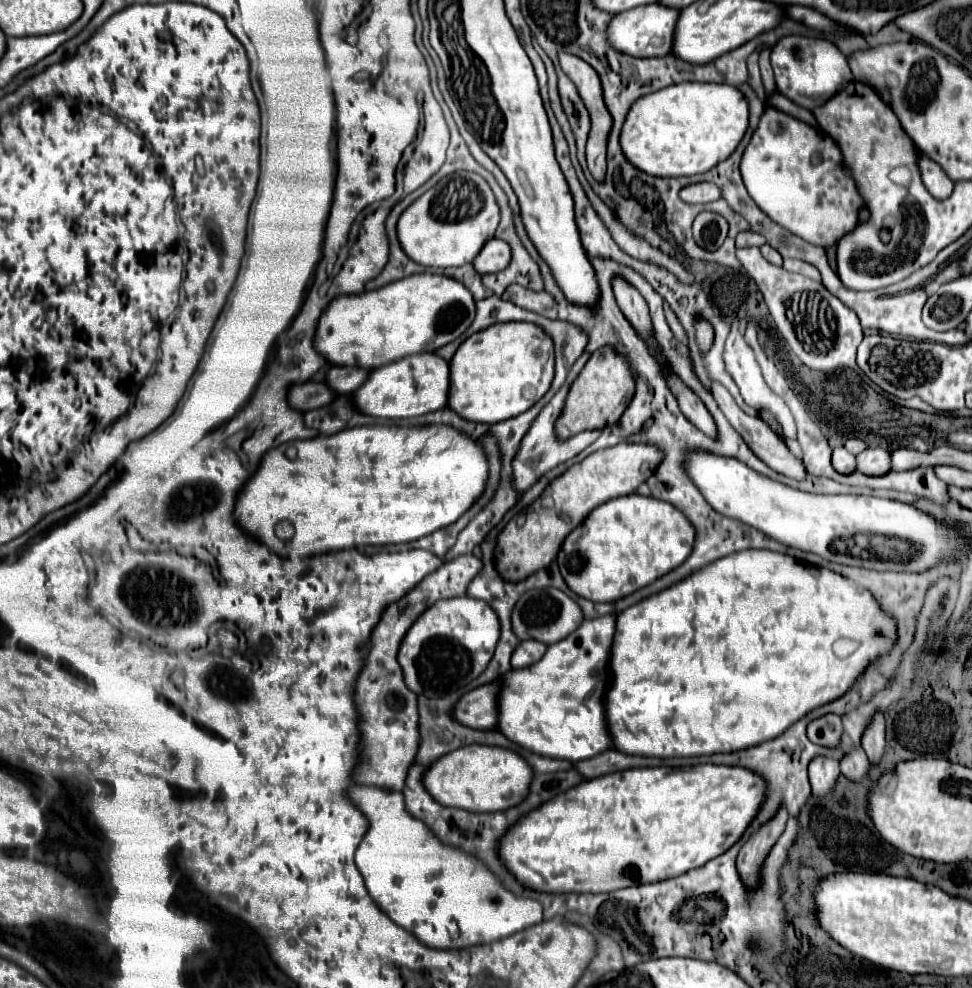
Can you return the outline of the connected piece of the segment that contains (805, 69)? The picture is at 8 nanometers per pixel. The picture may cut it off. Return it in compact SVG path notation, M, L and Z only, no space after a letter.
M785 36L771 50L771 66L775 72L775 82L779 94L789 98L791 102L815 110L835 96L847 82L853 82L853 74L847 58L841 50L825 40L811 36Z

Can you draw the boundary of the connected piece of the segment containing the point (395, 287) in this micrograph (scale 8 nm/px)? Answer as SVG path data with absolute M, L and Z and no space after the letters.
M415 274L395 280L373 292L341 294L339 298L333 298L317 320L313 342L315 352L321 354L321 358L325 358L333 366L361 366L363 370L373 370L409 354L439 350L441 346L461 336L471 326L473 318L475 302L461 282L437 274Z

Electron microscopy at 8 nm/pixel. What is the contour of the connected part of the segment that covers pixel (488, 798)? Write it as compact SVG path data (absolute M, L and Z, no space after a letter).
M483 744L463 746L449 754L443 754L425 770L421 778L421 784L427 786L427 792L441 806L463 808L469 812L507 810L527 796L529 782L531 768L519 754L505 748Z

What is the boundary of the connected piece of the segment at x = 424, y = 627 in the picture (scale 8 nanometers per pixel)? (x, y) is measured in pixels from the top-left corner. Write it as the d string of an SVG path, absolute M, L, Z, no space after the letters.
M461 596L429 606L427 612L423 612L407 630L405 640L399 646L399 664L403 666L407 688L429 698L459 692L487 668L497 638L499 618L483 600Z

